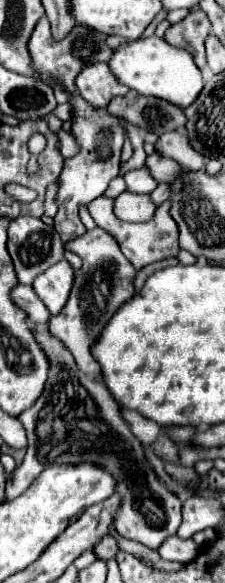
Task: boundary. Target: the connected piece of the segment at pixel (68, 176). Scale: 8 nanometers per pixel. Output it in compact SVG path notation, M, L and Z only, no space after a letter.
M76 94L70 102L76 110L72 136L82 146L82 150L80 154L66 160L64 170L58 178L60 190L58 190L58 214L54 216L54 228L60 234L64 244L76 240L78 236L86 232L84 224L78 218L78 206L102 196L104 190L108 188L108 182L120 174L120 152L124 144L124 132L120 128L120 118L110 116L110 114L100 114L90 104L86 104L80 98L80 94Z

